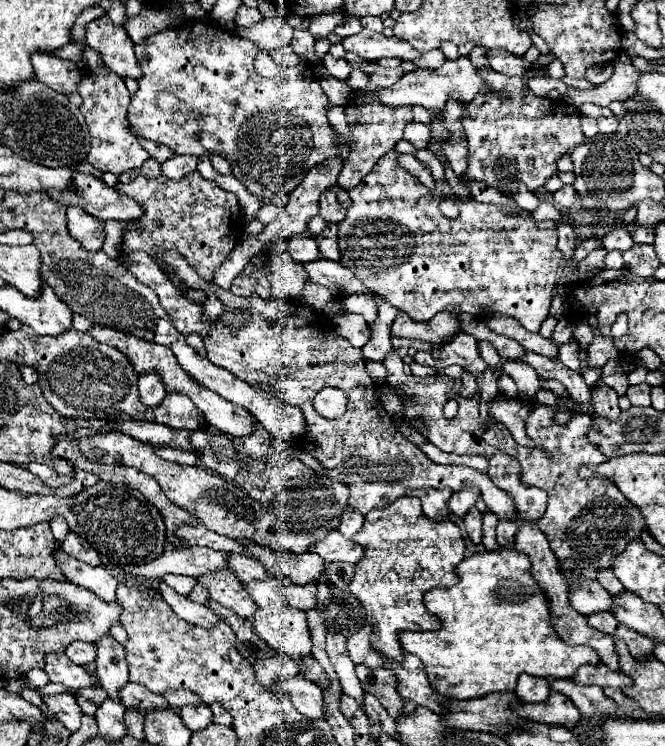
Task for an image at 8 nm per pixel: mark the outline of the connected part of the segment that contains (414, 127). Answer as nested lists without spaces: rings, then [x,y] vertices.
[[[408,123],[404,129],[404,139],[408,139],[416,149],[424,149],[428,145],[430,139],[430,131],[426,125],[422,123]]]

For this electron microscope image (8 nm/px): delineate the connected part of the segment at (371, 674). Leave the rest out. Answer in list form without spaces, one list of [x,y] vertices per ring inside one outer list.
[[[356,665],[356,675],[360,677],[360,683],[366,693],[374,695],[382,707],[388,711],[388,715],[396,721],[402,709],[402,697],[396,693],[396,681],[390,671],[384,667],[370,669],[366,665]]]

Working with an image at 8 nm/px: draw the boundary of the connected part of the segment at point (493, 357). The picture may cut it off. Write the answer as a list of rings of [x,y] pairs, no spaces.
[[[478,341],[478,351],[480,351],[480,357],[484,359],[484,363],[488,363],[488,367],[498,367],[500,365],[500,355],[494,349],[492,343]]]

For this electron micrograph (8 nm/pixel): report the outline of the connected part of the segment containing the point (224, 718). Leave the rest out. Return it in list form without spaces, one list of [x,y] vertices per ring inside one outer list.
[[[210,705],[210,709],[212,709],[212,713],[214,713],[214,717],[212,717],[212,721],[214,723],[218,723],[218,725],[226,725],[226,727],[230,727],[232,725],[232,715],[224,709],[224,707],[220,707],[220,705]]]

